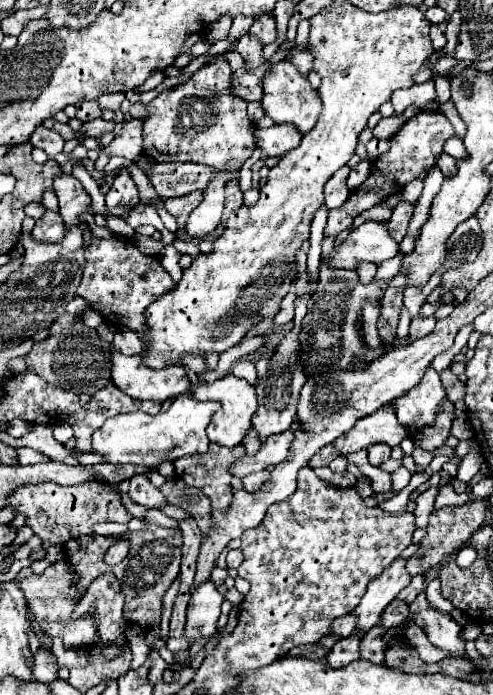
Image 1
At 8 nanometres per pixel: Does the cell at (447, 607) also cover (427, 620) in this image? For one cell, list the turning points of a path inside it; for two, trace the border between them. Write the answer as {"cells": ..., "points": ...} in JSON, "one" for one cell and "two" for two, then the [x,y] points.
{"cells":"two","points":[[430,578],[428,587],[425,592],[427,600],[439,612],[442,612],[443,614],[451,614]]}

